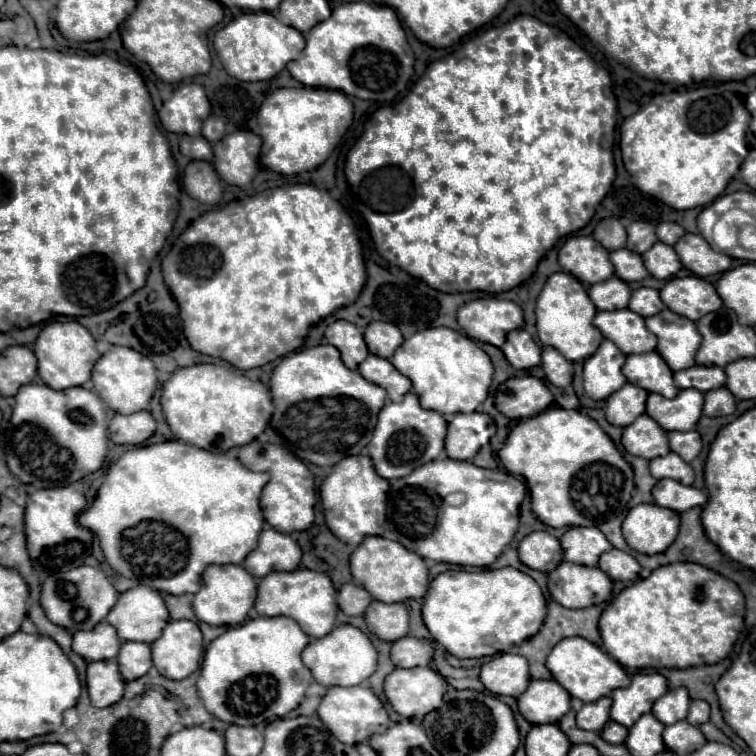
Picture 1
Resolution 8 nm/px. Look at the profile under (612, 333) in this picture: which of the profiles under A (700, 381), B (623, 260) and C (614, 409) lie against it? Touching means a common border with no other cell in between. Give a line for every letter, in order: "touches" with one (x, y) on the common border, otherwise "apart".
A: apart
B: apart
C: apart

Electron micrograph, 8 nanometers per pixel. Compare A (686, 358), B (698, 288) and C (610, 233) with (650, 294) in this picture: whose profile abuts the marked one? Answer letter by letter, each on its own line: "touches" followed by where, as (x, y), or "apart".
A: touches (655, 314)
B: touches (661, 299)
C: apart

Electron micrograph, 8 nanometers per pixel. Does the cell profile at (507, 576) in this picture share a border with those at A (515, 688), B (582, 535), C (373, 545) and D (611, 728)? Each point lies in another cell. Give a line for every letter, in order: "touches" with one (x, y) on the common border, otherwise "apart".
A: touches (498, 652)
B: apart
C: touches (427, 590)
D: apart

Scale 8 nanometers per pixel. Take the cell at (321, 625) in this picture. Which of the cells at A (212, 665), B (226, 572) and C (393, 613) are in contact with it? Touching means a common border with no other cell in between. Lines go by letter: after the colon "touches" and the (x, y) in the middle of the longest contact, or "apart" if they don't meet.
A: touches (286, 616)
B: touches (255, 595)
C: apart

